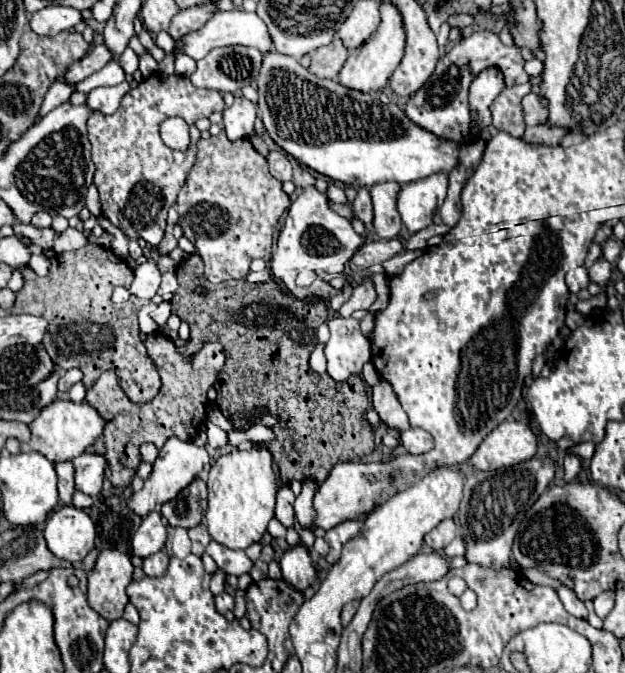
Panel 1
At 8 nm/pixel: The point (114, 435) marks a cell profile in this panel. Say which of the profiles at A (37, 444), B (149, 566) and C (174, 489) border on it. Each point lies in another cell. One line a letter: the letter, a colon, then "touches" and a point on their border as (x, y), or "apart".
A: touches (101, 417)
B: apart
C: touches (175, 437)

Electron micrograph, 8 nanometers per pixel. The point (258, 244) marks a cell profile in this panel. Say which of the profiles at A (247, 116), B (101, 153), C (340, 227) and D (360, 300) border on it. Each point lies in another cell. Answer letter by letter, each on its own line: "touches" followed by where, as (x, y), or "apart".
A: touches (233, 139)
B: touches (189, 171)
C: touches (283, 217)
D: apart

